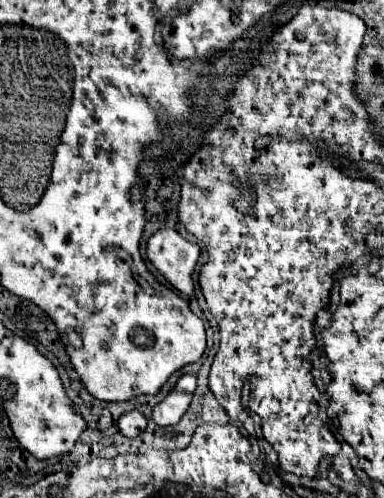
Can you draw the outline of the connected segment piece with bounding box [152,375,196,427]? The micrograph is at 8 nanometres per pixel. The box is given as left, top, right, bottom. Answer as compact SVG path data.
M182 375L178 379L178 383L174 385L174 389L166 395L166 399L154 407L154 411L152 411L154 423L158 423L160 427L176 425L180 421L180 417L186 413L190 401L192 401L194 389L196 389L196 377Z

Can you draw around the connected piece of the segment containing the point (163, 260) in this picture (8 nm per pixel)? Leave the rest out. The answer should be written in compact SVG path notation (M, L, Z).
M174 229L156 231L146 245L146 257L164 279L184 295L192 295L192 271L200 257L200 247L186 241Z

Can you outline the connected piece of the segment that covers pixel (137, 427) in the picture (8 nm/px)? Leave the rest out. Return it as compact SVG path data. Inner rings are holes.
M130 411L126 415L122 415L118 419L118 427L120 427L120 433L126 435L126 437L138 437L144 429L146 429L146 417L140 413L140 411Z

